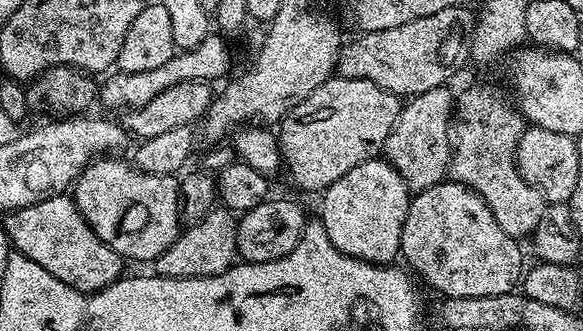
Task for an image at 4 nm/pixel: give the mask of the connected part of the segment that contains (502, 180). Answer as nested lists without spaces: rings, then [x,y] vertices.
[[[468,89],[464,94],[457,96],[454,101],[454,120],[452,122],[452,158],[448,160],[447,176],[472,189],[484,200],[486,207],[490,207],[490,215],[494,215],[498,227],[506,231],[506,235],[517,239],[531,238],[532,233],[542,220],[542,211],[545,207],[544,196],[540,189],[536,189],[522,175],[516,166],[516,145],[523,135],[526,122],[520,116],[520,110],[508,105],[492,89]]]

